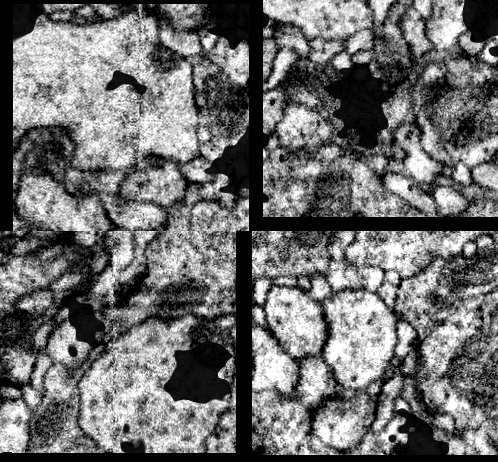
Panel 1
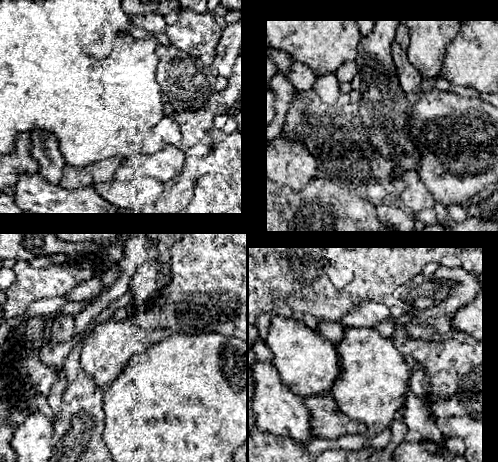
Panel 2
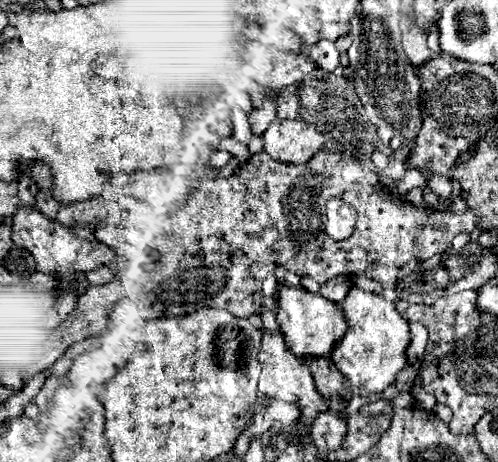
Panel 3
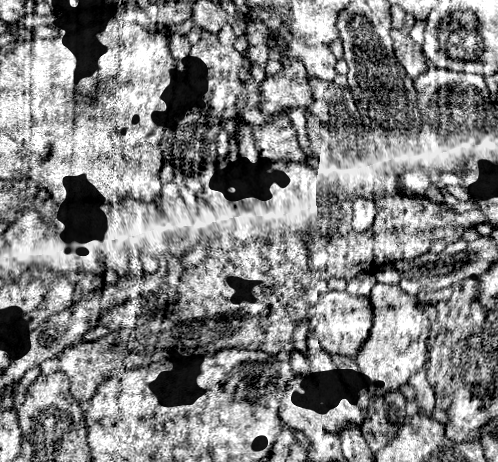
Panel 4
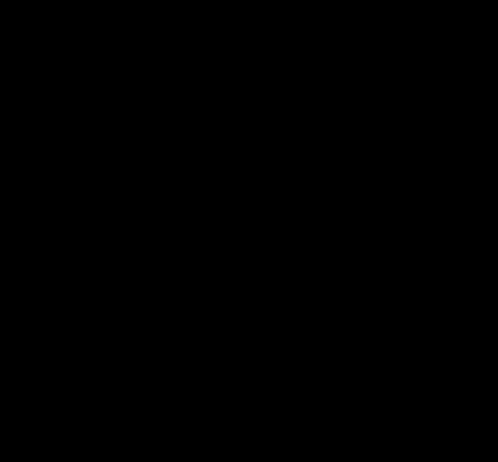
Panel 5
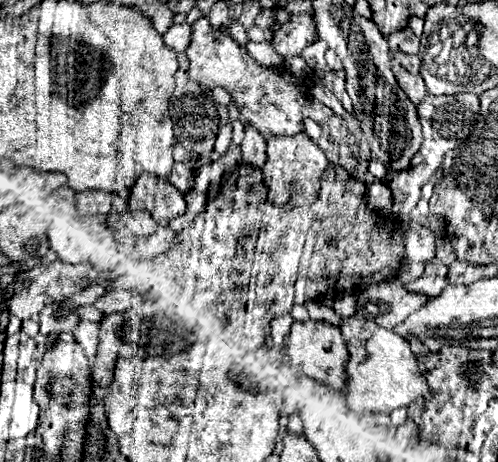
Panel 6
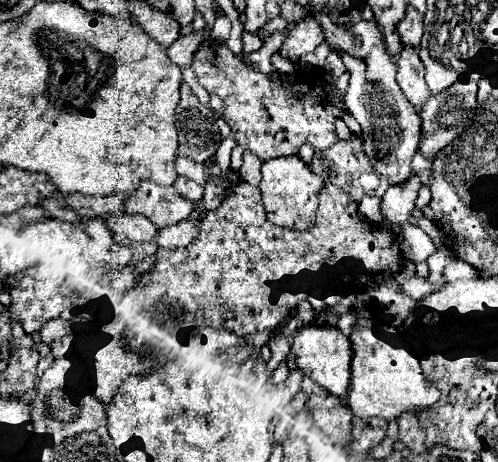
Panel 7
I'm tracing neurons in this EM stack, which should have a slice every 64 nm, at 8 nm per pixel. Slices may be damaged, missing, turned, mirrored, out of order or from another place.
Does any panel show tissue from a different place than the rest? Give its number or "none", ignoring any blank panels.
none

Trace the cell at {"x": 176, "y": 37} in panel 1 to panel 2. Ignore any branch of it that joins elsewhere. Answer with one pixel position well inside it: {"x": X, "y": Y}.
{"x": 154, "y": 24}

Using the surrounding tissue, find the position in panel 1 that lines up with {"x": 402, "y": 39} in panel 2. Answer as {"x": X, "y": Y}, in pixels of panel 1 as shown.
{"x": 421, "y": 10}

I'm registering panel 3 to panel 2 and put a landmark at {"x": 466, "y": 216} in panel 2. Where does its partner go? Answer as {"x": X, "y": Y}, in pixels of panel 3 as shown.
{"x": 460, "y": 179}

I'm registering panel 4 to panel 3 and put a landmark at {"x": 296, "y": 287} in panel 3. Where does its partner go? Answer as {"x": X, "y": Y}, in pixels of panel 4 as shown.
{"x": 323, "y": 284}

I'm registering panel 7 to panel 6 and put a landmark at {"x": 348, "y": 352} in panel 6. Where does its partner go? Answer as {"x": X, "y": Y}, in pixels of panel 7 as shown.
{"x": 349, "y": 351}

